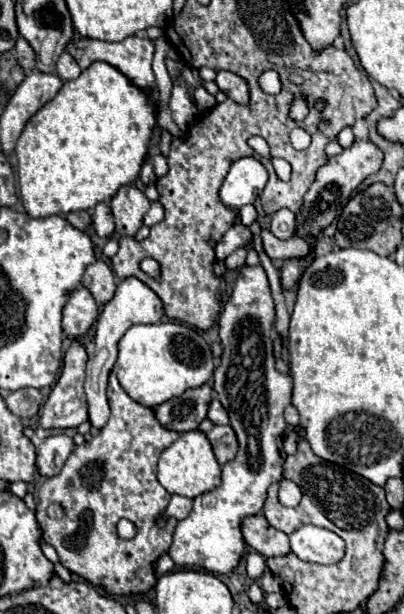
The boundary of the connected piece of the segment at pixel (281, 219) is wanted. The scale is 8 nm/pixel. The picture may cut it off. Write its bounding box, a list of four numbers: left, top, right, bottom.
[270,209,296,239]

